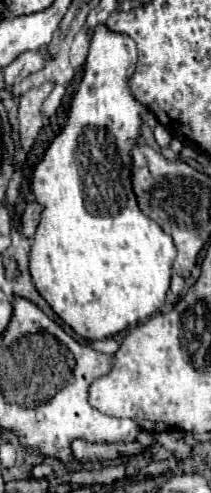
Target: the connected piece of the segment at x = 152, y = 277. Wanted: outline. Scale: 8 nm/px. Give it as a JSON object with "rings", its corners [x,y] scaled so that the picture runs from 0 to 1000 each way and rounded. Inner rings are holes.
{"rings":[[[469,49],[441,65],[431,77],[431,93],[422,93],[422,110],[403,122],[403,150],[393,162],[374,170],[365,191],[346,195],[336,207],[336,227],[327,227],[327,243],[299,260],[299,268],[251,284],[251,292],[232,296],[232,304],[213,308],[204,325],[185,329],[185,337],[166,341],[156,353],[156,394],[175,402],[175,410],[194,410],[213,418],[204,434],[194,434],[194,450],[175,458],[166,483],[156,483],[156,503],[147,503],[147,560],[156,572],[185,588],[185,596],[232,613],[232,621],[251,625],[251,633],[308,653],[327,657],[374,682],[412,686],[412,690],[507,690],[536,686],[545,677],[659,657],[668,649],[725,641],[735,633],[754,633],[782,617],[782,596],[801,588],[801,568],[810,568],[810,540],[829,527],[829,495],[820,483],[801,483],[801,475],[782,475],[716,442],[687,442],[668,434],[668,426],[649,426],[649,406],[630,402],[630,385],[621,385],[621,304],[649,292],[649,276],[659,276],[659,256],[668,256],[668,231],[678,231],[678,215],[630,199],[630,191],[611,187],[611,158],[640,142],[649,130],[649,97],[630,77],[611,77],[602,69],[573,65],[536,65],[517,61],[498,49]]]}

